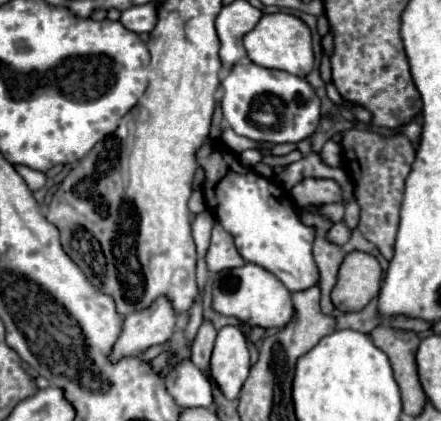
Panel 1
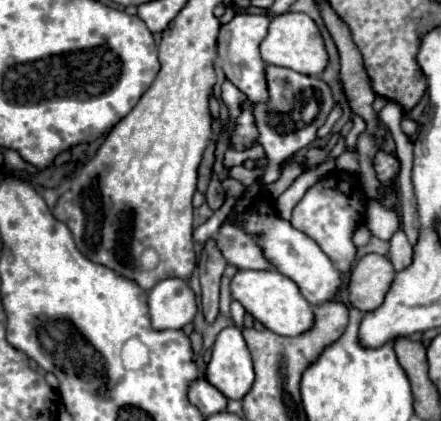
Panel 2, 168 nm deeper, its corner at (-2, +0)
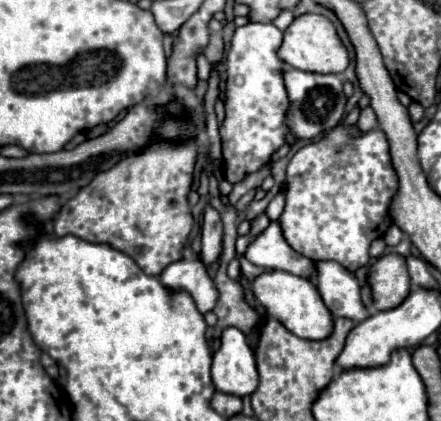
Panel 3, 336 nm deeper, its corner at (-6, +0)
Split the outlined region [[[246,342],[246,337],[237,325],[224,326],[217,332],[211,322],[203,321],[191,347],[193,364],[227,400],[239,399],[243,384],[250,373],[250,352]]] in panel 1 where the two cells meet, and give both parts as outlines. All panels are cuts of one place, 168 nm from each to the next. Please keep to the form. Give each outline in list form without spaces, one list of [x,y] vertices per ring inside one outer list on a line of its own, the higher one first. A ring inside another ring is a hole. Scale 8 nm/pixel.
[[[203,321],[191,347],[193,364],[205,374],[213,386],[215,386],[215,380],[212,379],[210,360],[216,335],[214,325],[211,322]]]
[[[227,325],[217,332],[210,360],[212,379],[227,400],[239,399],[250,373],[250,352],[239,326]]]

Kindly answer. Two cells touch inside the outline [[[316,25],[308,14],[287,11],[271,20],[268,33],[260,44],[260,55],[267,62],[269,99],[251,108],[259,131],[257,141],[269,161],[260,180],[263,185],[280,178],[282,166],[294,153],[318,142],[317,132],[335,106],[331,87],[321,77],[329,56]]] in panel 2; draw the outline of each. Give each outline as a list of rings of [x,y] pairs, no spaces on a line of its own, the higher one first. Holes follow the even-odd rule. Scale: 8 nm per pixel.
[[[287,11],[271,20],[268,33],[260,44],[260,55],[267,65],[291,68],[305,76],[321,77],[328,66],[328,52],[324,46],[324,38],[316,26],[316,22],[308,14]]]
[[[267,65],[266,78],[269,99],[265,103],[254,104],[251,107],[255,126],[259,131],[257,141],[264,148],[269,161],[260,180],[263,185],[276,182],[280,178],[282,166],[294,153],[318,142],[317,132],[325,124],[335,106],[331,87],[322,77],[305,76],[291,68]]]

